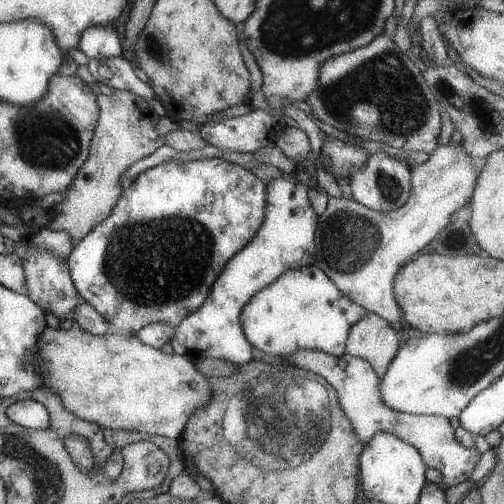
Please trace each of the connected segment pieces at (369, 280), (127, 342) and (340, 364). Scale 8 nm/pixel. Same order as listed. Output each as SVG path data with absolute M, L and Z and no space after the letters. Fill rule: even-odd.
M460 140L451 141L438 146L427 161L413 166L412 193L400 208L380 212L365 207L353 197L350 199L330 197L325 212L319 216L315 265L333 279L342 294L365 307L368 313L376 313L385 318L400 335L401 307L395 298L395 278L402 265L422 253L423 248L438 236L438 232L450 222L450 215L465 204L469 204L479 174L480 172L472 165L472 157Z
M75 324L71 329L54 329L49 327L45 330L45 333L41 336L41 358L45 359L43 366L47 369L43 372L45 375L46 388L60 393L67 409L75 412L80 418L87 421L101 424L105 428L114 430L127 430L136 431L138 433L148 433L149 435L160 435L163 437L172 437L180 439L181 434L185 430L186 424L189 422L190 416L196 412L196 410L202 408L204 405L208 405L212 400L212 386L210 386L210 379L206 378L198 369L195 360L187 359L185 356L172 354L166 354L161 349L154 348L153 346L143 343L136 335L122 336L119 331L114 331L106 335L95 335L87 330L84 330L80 324Z
M300 349L294 354L289 354L286 358L286 362L302 369L306 369L307 371L322 375L322 378L329 381L329 383L337 390L342 410L345 411L350 422L354 423L354 430L357 430L358 438L361 439L364 444L369 443L376 434L381 433L382 431L388 431L392 434L398 435L398 438L405 439L407 443L410 443L421 451L421 457L426 461L426 466L440 472L448 486L447 488L468 480L474 467L478 464L482 453L480 453L476 447L466 448L455 440L455 421L440 415L417 415L391 409L381 399L380 386L382 378L376 373L373 365L365 358L348 355L346 352L342 356L337 357L331 354L326 354L324 351Z

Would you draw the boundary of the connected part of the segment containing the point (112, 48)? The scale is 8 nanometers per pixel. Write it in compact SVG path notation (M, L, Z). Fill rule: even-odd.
M90 26L85 30L80 46L81 50L91 59L122 57L125 46L122 36L118 34L116 26Z

